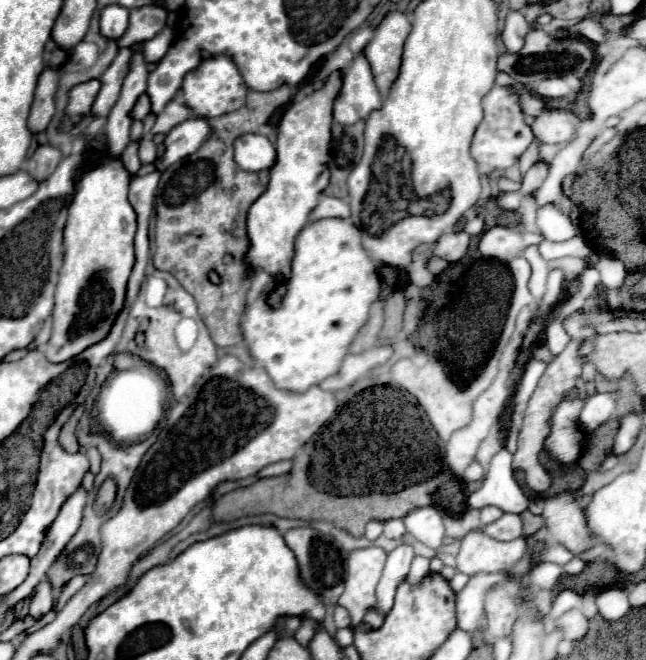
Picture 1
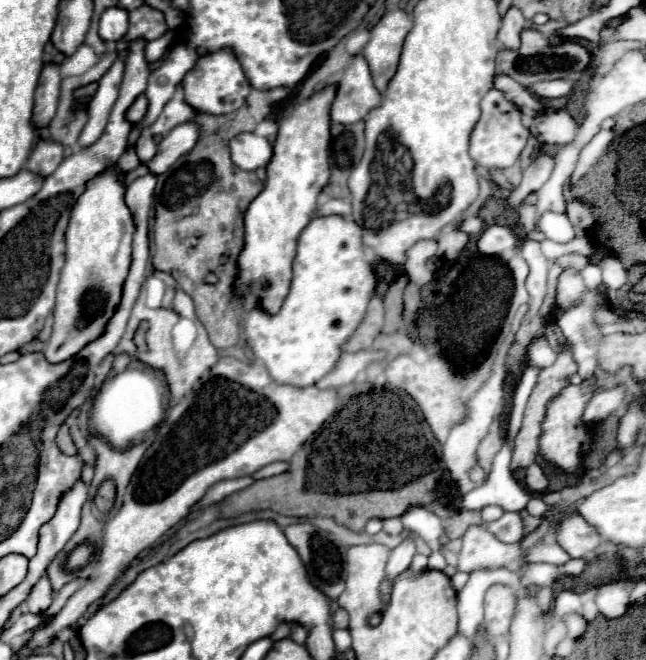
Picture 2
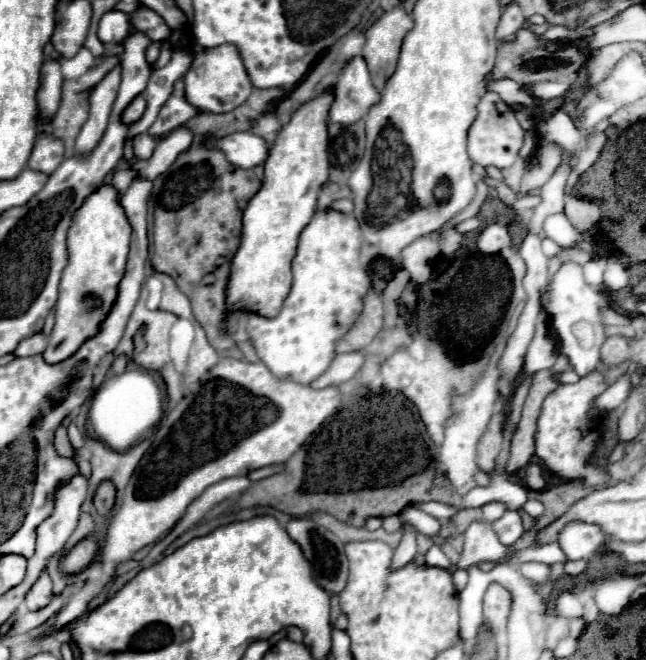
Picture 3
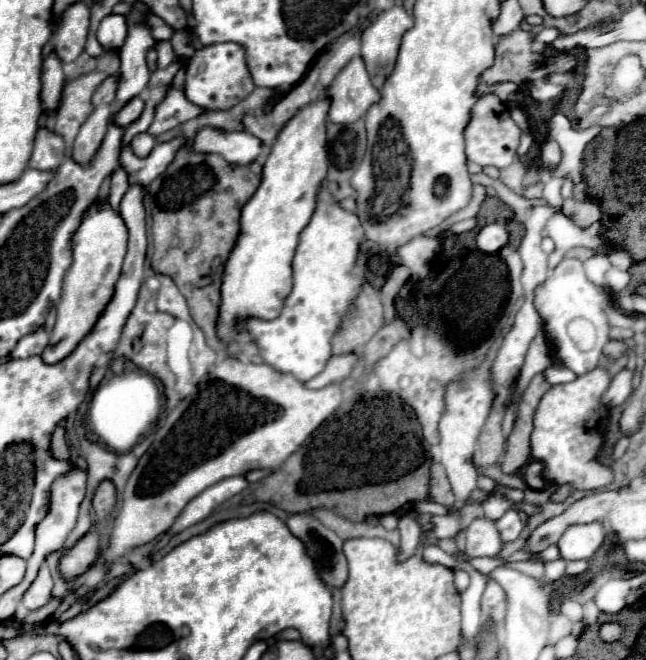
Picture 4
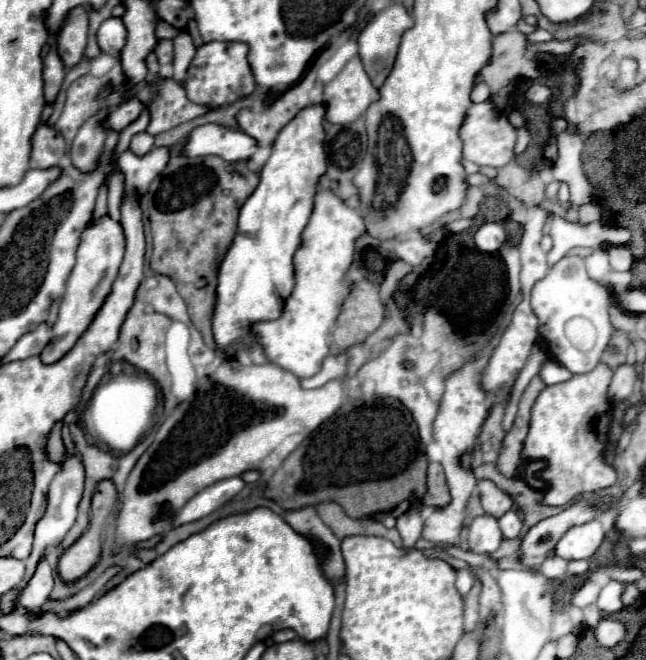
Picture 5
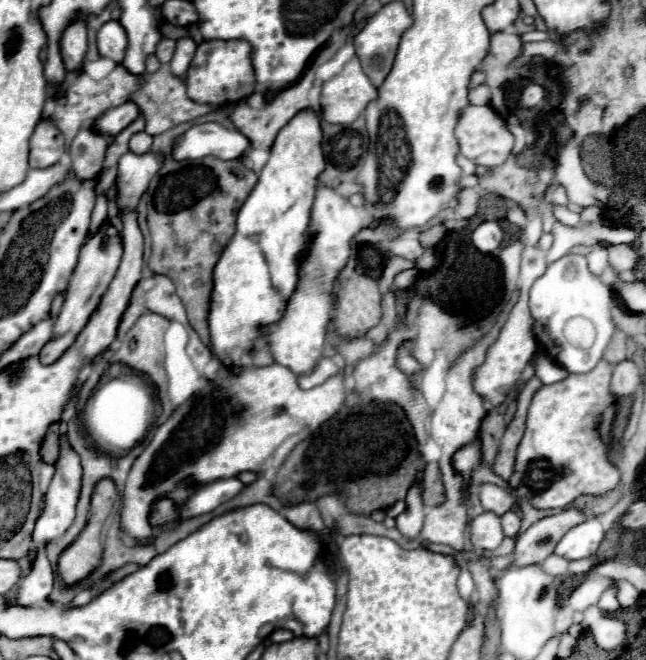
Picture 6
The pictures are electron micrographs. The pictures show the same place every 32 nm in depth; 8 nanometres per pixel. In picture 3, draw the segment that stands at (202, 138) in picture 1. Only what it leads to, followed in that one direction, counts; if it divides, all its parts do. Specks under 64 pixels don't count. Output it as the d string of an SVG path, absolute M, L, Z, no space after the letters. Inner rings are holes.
M180 126L176 130L172 130L166 138L162 138L152 154L152 158L148 160L134 160L136 170L140 170L142 178L156 178L162 172L166 172L170 168L170 164L174 164L174 160L186 152L192 146L194 134L188 126Z

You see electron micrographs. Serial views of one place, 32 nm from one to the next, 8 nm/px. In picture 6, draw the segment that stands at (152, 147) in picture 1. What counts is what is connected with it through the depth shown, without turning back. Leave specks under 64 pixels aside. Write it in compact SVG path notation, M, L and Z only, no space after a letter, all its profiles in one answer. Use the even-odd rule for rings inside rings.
M138 132L138 134L132 136L132 140L130 140L130 150L132 150L134 154L146 154L146 152L150 150L150 146L152 146L152 136L146 134L146 132Z

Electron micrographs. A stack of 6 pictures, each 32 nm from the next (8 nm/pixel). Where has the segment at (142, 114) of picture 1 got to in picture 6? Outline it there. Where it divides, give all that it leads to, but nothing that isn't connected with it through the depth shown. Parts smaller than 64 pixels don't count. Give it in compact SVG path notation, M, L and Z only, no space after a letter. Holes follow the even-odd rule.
M124 102L122 106L110 108L108 112L104 112L100 118L96 118L94 122L94 130L106 134L106 136L116 136L118 132L122 132L130 122L134 122L140 114L140 108L132 102Z

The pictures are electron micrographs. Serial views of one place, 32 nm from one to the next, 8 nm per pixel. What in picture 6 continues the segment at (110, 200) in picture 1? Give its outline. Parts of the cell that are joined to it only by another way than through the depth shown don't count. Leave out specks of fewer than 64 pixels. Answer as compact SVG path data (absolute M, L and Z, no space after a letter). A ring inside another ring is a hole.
M106 222L106 230L96 230L94 234L90 234L86 238L86 242L82 244L80 248L80 254L78 254L78 264L70 276L70 282L68 282L68 288L66 288L66 296L64 296L64 304L60 308L60 314L58 314L58 324L54 326L54 338L42 348L40 352L40 362L42 364L52 364L56 362L76 340L76 336L82 332L84 324L88 324L92 312L98 308L100 304L100 296L104 296L104 292L108 290L108 284L112 282L116 270L118 270L118 264L122 260L122 238L120 238L120 232L118 228L112 224L112 222ZM66 320L68 320L68 330L66 330ZM62 326L64 332L56 332L56 328Z

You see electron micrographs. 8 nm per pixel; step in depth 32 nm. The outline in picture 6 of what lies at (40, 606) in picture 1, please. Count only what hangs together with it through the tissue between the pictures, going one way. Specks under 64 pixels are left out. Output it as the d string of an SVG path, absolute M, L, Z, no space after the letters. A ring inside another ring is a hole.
M38 552L30 572L24 572L20 586L14 594L16 604L20 606L40 606L48 600L54 584L54 572L46 558L46 552Z

